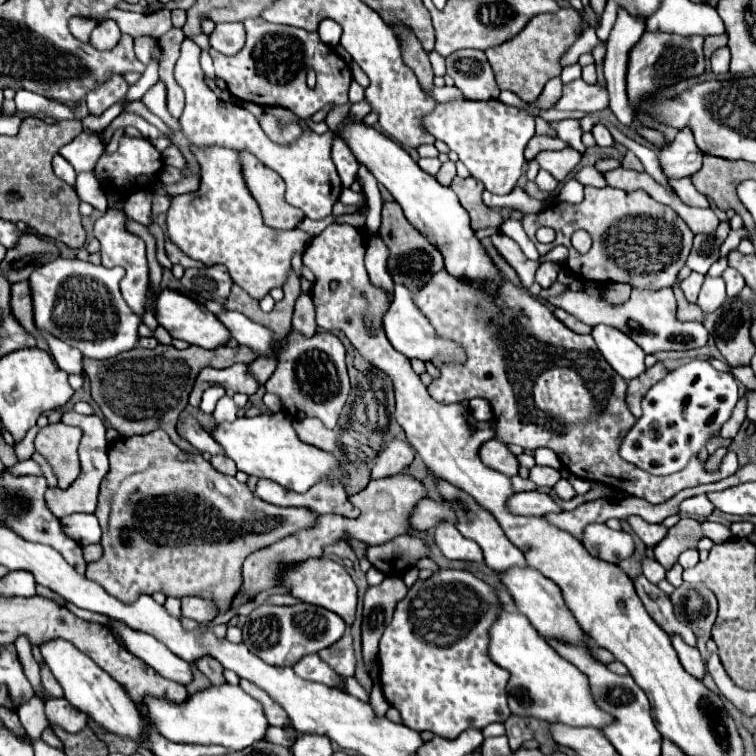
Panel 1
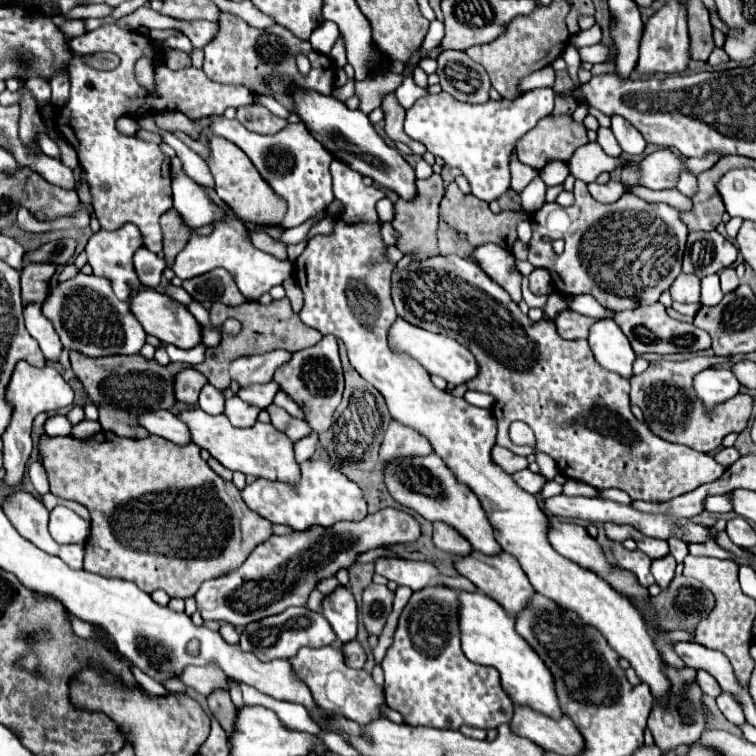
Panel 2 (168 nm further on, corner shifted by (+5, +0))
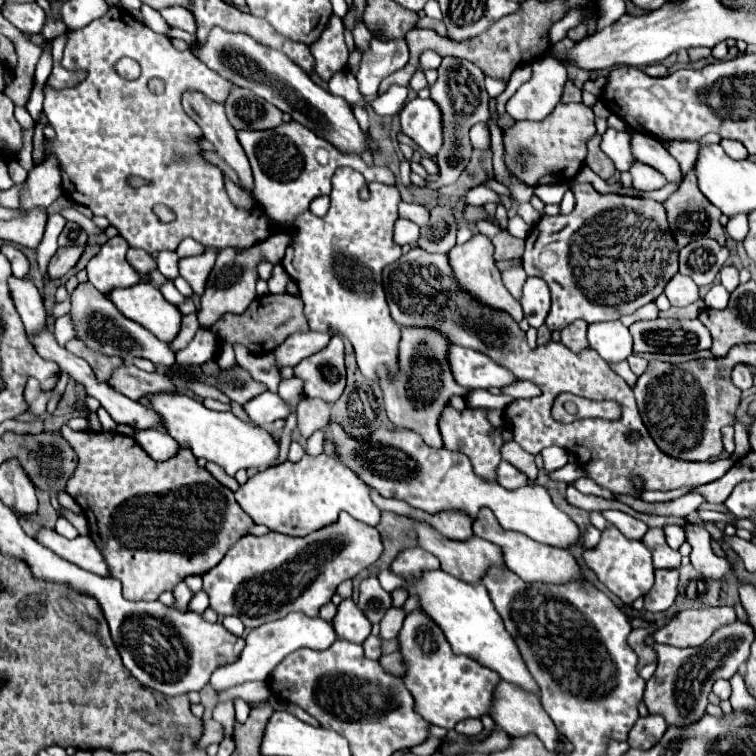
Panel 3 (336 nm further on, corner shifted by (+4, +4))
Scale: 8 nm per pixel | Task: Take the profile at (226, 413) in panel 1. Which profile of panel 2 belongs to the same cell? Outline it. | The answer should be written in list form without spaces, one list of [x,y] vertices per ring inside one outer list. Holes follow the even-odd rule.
[[[233,396],[233,398],[225,398],[225,412],[223,414],[231,420],[233,426],[247,428],[247,426],[255,424],[259,408],[245,404],[239,396]]]

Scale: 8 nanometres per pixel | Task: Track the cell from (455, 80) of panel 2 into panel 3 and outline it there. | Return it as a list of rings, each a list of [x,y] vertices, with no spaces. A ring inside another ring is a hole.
[[[446,56],[438,68],[438,80],[430,86],[430,98],[440,108],[444,120],[444,144],[442,150],[436,154],[438,168],[440,168],[440,180],[436,184],[440,188],[440,186],[454,184],[458,176],[464,172],[466,164],[470,162],[472,156],[472,144],[468,138],[470,128],[474,124],[486,124],[490,118],[490,110],[488,110],[490,96],[484,88],[484,72],[468,60]]]

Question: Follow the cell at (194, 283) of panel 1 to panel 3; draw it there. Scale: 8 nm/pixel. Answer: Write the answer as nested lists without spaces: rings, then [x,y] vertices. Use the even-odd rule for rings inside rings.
[[[276,232],[266,242],[258,244],[258,246],[254,246],[250,250],[236,252],[234,248],[222,248],[218,252],[216,264],[214,264],[210,276],[208,276],[206,292],[202,296],[202,306],[200,306],[200,312],[198,312],[198,322],[204,328],[210,328],[226,312],[242,314],[250,306],[250,302],[256,298],[256,282],[258,282],[258,272],[256,270],[258,270],[258,264],[262,260],[270,260],[274,266],[280,264],[286,246],[288,246],[288,234]]]

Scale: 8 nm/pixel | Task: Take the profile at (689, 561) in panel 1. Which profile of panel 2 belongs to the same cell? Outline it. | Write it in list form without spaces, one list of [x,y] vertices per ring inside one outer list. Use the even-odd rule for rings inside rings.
[[[669,538],[667,542],[669,542],[669,548],[671,548],[671,554],[673,554],[673,556],[675,556],[675,560],[681,564],[681,562],[683,562],[683,558],[689,554],[687,544],[685,544],[685,542],[681,542],[681,540],[675,540],[675,538]]]

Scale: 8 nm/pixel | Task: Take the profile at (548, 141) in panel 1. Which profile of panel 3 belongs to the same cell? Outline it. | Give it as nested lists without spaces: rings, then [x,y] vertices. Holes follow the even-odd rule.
[[[558,104],[550,116],[540,122],[514,122],[512,126],[502,130],[504,140],[504,164],[508,172],[526,186],[540,184],[570,184],[580,172],[586,158],[586,142],[596,134],[594,112],[584,104]]]

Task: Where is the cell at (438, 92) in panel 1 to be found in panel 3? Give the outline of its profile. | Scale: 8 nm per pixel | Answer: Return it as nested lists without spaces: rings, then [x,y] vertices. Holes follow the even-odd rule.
[[[390,86],[382,98],[376,98],[372,102],[372,108],[380,114],[380,116],[394,116],[400,112],[400,108],[404,106],[406,102],[406,96],[408,96],[408,90],[404,86]]]

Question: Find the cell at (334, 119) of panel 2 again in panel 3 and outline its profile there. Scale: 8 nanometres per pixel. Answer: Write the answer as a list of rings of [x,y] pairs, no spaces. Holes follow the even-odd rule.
[[[212,28],[208,40],[204,44],[196,42],[192,54],[198,60],[202,60],[210,70],[230,80],[234,86],[248,88],[266,102],[280,108],[282,112],[288,112],[296,122],[314,130],[318,136],[332,142],[338,150],[362,154],[364,132],[360,130],[348,102],[314,84],[310,76],[298,64],[294,64],[286,54],[262,46],[248,34],[226,32],[222,28]]]

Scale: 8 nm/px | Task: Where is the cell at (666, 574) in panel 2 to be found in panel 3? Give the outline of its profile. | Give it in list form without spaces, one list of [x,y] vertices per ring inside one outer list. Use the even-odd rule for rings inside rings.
[[[656,570],[652,590],[644,596],[644,610],[662,612],[668,610],[678,596],[678,570]]]

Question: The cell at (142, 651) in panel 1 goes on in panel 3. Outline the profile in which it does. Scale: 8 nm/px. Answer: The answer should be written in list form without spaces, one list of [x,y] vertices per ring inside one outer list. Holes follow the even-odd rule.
[[[292,612],[282,620],[266,622],[264,626],[252,630],[250,636],[246,636],[246,648],[244,648],[240,660],[230,666],[216,668],[216,672],[210,678],[210,686],[218,692],[218,690],[226,690],[226,688],[232,688],[232,686],[248,682],[248,680],[264,682],[268,678],[268,674],[272,672],[272,668],[276,668],[276,664],[290,652],[294,652],[298,648],[326,650],[334,644],[334,640],[336,640],[336,632],[330,622],[326,622],[322,618],[308,618],[300,612]]]

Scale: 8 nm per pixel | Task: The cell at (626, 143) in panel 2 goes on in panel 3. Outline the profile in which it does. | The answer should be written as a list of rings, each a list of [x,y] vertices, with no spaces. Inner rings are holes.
[[[630,132],[630,136],[632,136],[632,152],[636,152],[636,160],[658,170],[668,182],[674,184],[682,182],[684,174],[680,170],[680,164],[660,146],[656,138],[644,136],[640,132]]]

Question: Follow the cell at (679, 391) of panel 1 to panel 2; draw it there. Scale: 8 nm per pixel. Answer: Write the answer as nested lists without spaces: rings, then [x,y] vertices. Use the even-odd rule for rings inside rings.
[[[707,368],[693,378],[693,390],[695,396],[701,400],[705,414],[711,414],[715,406],[733,398],[739,388],[739,380],[733,376],[731,370],[725,368]]]

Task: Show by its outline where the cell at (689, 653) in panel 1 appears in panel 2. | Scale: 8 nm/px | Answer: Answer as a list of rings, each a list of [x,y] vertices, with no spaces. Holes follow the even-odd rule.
[[[697,670],[697,674],[695,674],[695,682],[699,684],[699,688],[705,692],[705,694],[709,694],[709,696],[713,696],[713,698],[717,698],[719,694],[721,694],[721,688],[719,688],[719,682],[709,674],[709,672],[705,672],[705,670]]]

